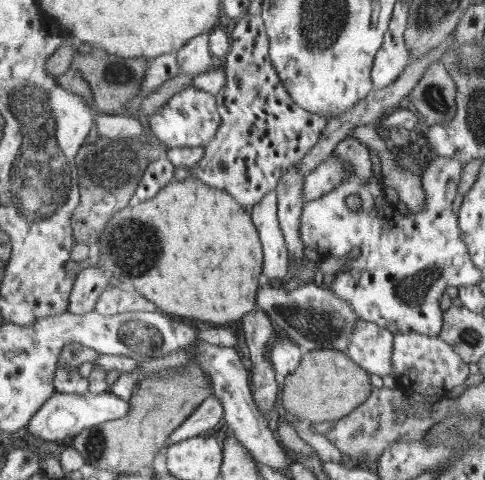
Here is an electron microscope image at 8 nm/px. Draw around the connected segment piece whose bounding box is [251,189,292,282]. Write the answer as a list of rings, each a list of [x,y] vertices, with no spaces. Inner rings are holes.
[[[276,189],[268,193],[264,201],[251,208],[255,224],[260,229],[266,252],[264,276],[266,281],[276,281],[288,276],[288,266],[292,262],[286,232],[279,218],[279,194]]]

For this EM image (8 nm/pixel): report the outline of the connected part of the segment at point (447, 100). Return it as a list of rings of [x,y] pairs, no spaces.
[[[434,61],[428,65],[427,70],[424,72],[424,75],[421,76],[416,87],[407,94],[407,100],[410,103],[410,107],[422,115],[427,126],[447,124],[450,120],[454,119],[457,110],[455,89],[455,83],[445,70],[444,64],[442,64],[441,61]]]

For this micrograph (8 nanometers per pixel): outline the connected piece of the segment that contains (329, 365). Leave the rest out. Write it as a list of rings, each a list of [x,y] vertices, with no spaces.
[[[336,349],[310,351],[301,367],[285,380],[284,414],[292,413],[314,424],[346,418],[372,396],[372,376],[368,370],[356,364],[348,352]]]

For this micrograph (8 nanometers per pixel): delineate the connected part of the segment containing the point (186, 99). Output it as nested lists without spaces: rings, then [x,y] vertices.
[[[194,86],[174,95],[153,117],[148,119],[151,130],[169,148],[206,148],[215,141],[216,134],[223,126],[223,115],[215,94],[199,90]]]

